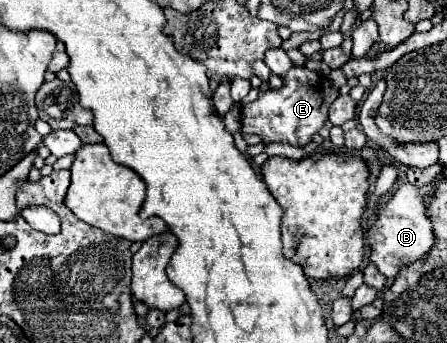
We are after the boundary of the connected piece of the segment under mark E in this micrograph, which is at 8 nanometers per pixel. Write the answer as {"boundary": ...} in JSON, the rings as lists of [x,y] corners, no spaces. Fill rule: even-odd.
{"boundary":[[[303,66],[291,68],[283,76],[283,86],[279,90],[267,90],[259,94],[255,102],[243,106],[241,130],[247,134],[257,134],[263,144],[287,142],[291,146],[303,148],[311,142],[311,136],[323,128],[327,120],[327,110],[337,96],[337,88],[333,88],[327,78],[321,78],[319,74]]]}

